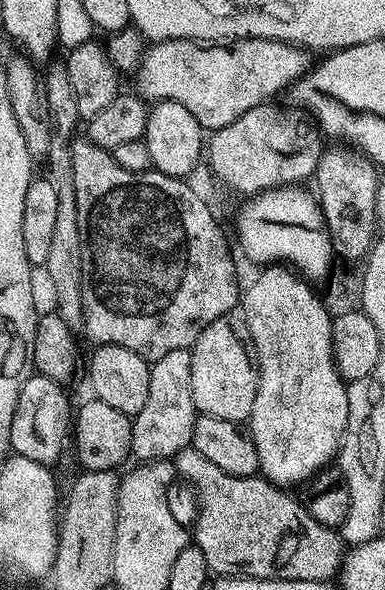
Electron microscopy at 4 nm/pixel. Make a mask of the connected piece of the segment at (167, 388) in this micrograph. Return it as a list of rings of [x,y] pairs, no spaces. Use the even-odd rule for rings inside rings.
[[[191,349],[175,350],[162,356],[162,360],[151,363],[150,393],[146,395],[146,404],[142,404],[142,412],[132,418],[132,458],[137,463],[172,460],[178,452],[192,445],[198,415],[190,392],[191,355]]]

